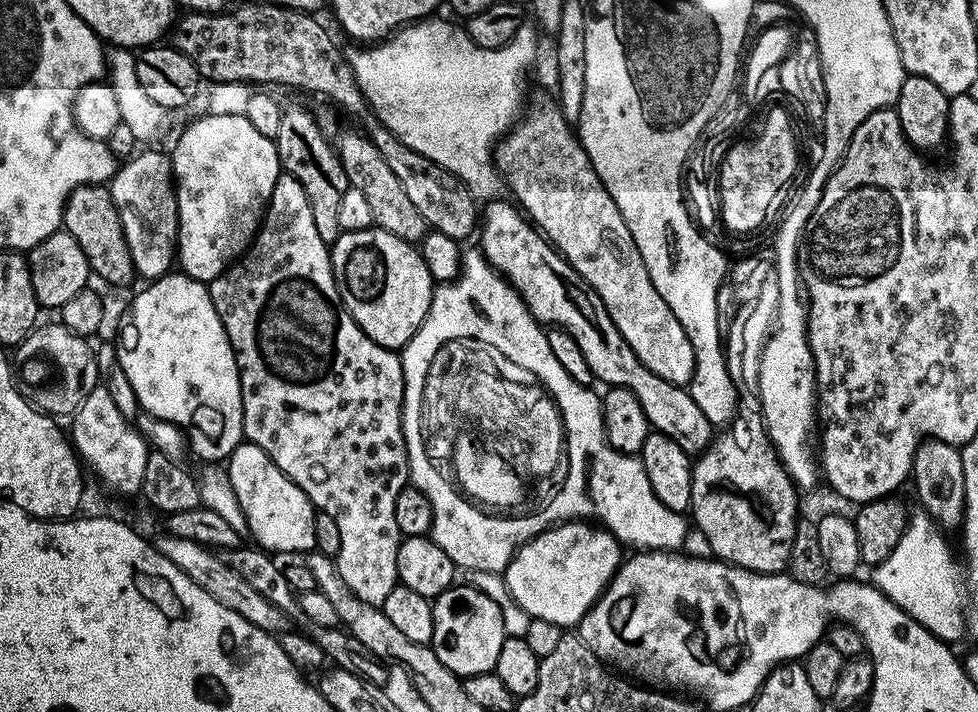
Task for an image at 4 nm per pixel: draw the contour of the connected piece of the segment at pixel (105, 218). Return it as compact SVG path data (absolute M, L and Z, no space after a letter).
M87 184L75 188L64 207L62 228L72 235L78 246L82 246L82 254L86 254L93 277L101 276L108 284L128 284L134 280L130 250L120 228L120 215L112 201L112 193L105 185Z

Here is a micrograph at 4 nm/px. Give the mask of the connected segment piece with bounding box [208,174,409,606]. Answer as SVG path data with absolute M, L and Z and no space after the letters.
M282 174L274 186L274 194L264 209L264 218L260 221L260 230L252 241L247 252L233 263L231 268L208 284L208 293L214 302L214 310L222 318L222 326L230 338L230 346L236 355L240 371L240 389L242 390L242 410L244 411L244 434L249 444L257 444L308 496L312 507L330 514L338 526L338 534L342 534L342 546L334 557L336 572L357 599L366 604L382 606L386 602L386 594L394 590L398 583L398 550L402 539L398 530L398 522L394 522L394 502L398 494L409 483L408 455L402 434L402 398L404 397L404 371L400 365L400 357L393 349L383 348L375 344L362 328L354 322L351 314L340 302L338 286L332 273L332 258L329 245L322 242L322 237L314 226L314 214L310 214L310 202L306 198L306 190L298 178Z

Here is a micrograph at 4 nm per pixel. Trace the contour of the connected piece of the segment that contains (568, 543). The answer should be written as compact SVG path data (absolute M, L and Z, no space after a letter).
M565 522L546 529L529 544L521 546L516 551L515 558L509 562L507 570L502 573L502 580L508 583L508 592L525 612L525 617L554 622L561 630L568 630L571 629L568 628L571 624L572 627L579 625L614 578L622 563L620 551L620 541L614 539L607 528L592 522Z

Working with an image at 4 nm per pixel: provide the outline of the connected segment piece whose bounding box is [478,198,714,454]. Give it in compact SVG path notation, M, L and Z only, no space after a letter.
M496 198L491 201L488 209L483 209L482 223L478 228L478 237L480 236L479 251L484 253L485 260L515 288L516 292L524 299L530 314L541 325L561 328L578 342L578 347L582 349L582 354L586 357L586 362L590 362L590 370L597 381L601 380L604 386L615 386L625 388L638 398L642 405L643 413L646 414L649 425L658 432L666 434L673 438L678 446L682 446L684 452L689 454L701 453L711 444L714 438L714 425L706 418L698 404L694 402L691 391L687 387L666 382L666 378L658 378L644 363L637 358L634 350L622 338L618 326L610 318L602 298L588 283L576 273L572 265L548 243L547 239L525 217L521 209L515 203L500 200Z

